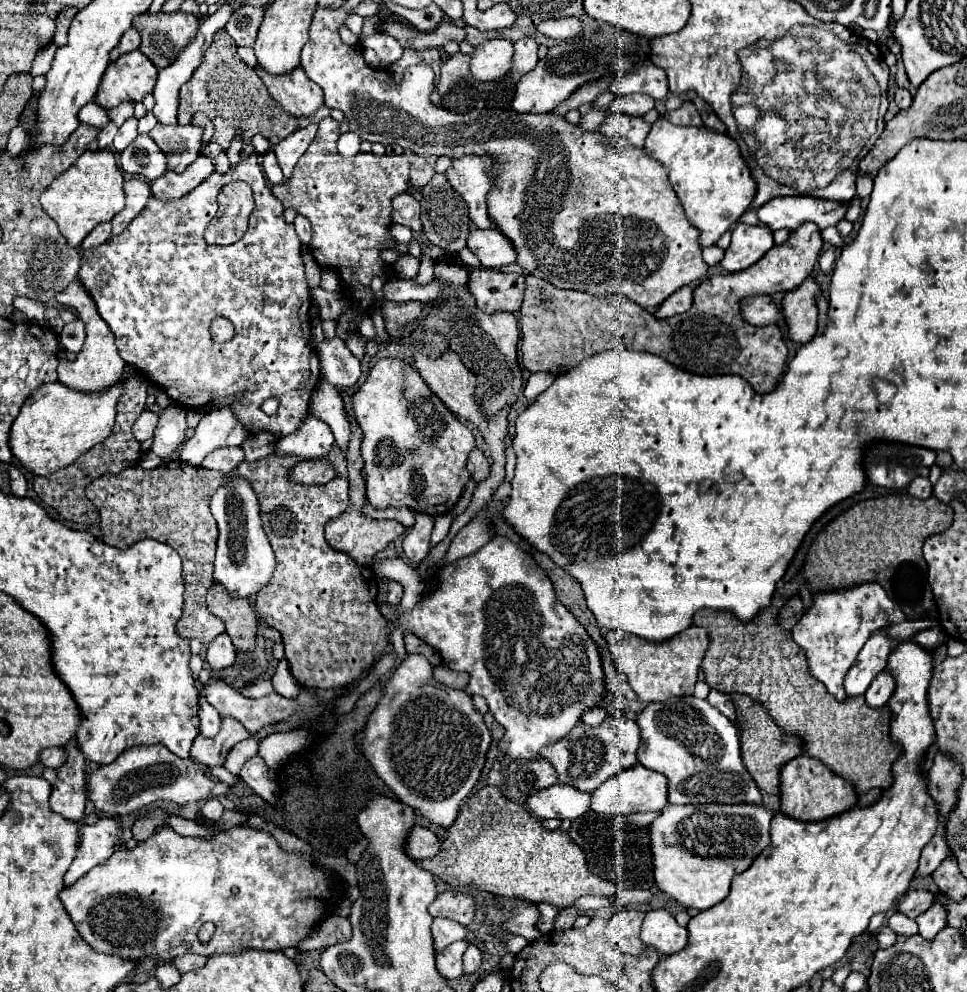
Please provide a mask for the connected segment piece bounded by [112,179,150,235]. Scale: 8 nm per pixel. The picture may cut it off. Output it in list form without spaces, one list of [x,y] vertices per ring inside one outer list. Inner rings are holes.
[[[128,179],[124,183],[124,191],[126,191],[126,207],[112,219],[114,235],[122,233],[122,229],[128,227],[128,223],[146,207],[150,199],[150,183],[142,179]]]

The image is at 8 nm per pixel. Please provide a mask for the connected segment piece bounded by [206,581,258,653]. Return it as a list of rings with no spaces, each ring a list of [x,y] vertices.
[[[216,583],[206,593],[206,603],[210,611],[226,623],[226,633],[238,651],[252,651],[256,645],[258,617],[248,599],[232,597],[224,585]]]

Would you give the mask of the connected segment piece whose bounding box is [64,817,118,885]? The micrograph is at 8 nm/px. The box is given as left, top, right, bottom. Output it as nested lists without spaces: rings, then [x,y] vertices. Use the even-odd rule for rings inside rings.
[[[100,817],[94,825],[82,825],[76,859],[72,861],[70,869],[64,875],[64,885],[76,883],[92,867],[106,861],[114,853],[116,841],[118,841],[118,825],[114,819]]]

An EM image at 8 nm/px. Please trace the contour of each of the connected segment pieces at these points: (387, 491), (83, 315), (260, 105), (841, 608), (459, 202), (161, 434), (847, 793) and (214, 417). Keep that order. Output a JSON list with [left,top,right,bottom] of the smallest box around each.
[[352,359,476,515],[56,283,126,393],[178,29,298,151],[792,583,904,699],[422,173,470,253],[152,405,188,461],[780,755,858,821],[180,405,248,467]]

